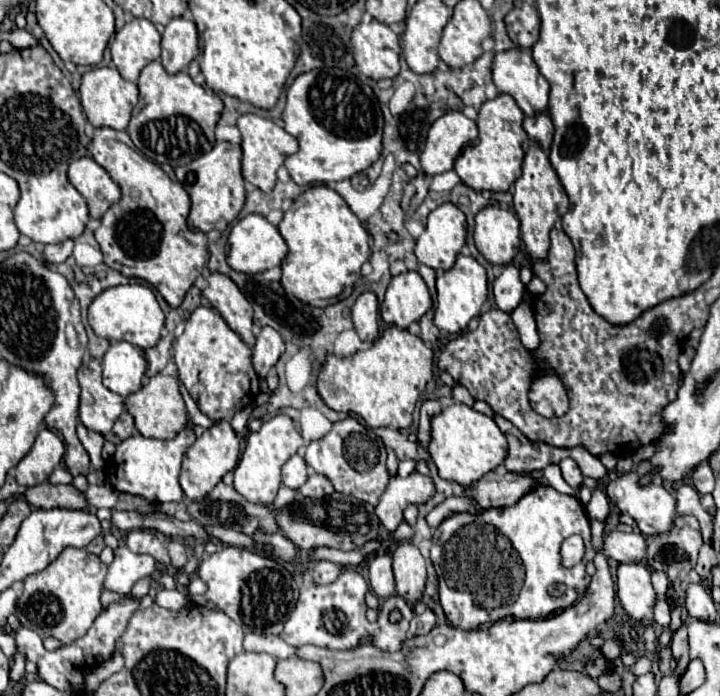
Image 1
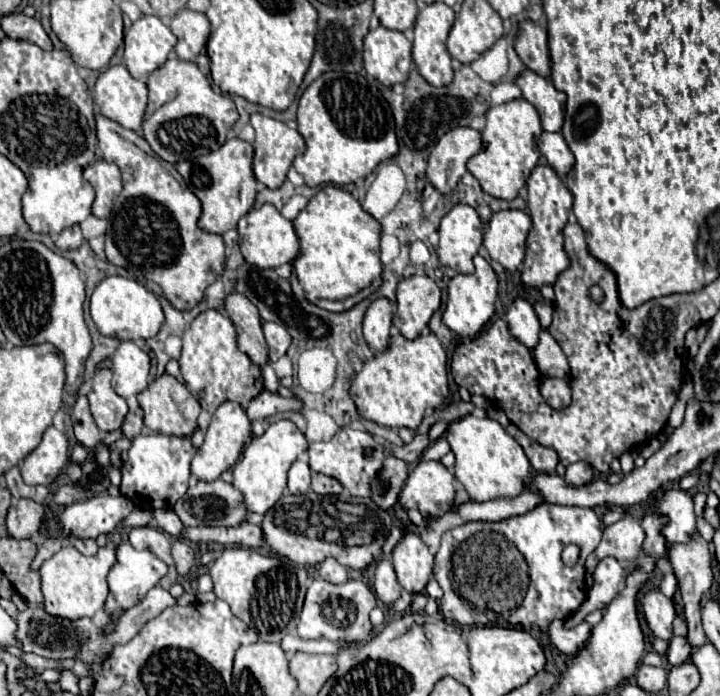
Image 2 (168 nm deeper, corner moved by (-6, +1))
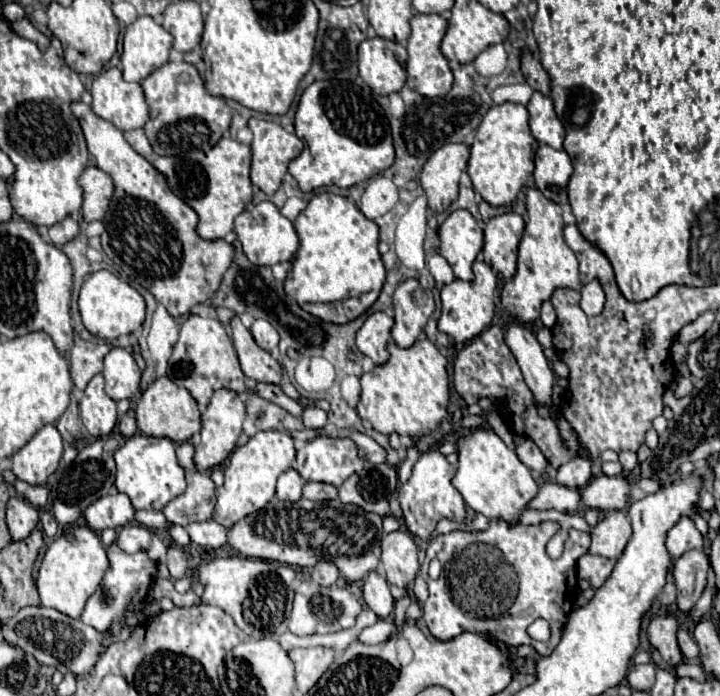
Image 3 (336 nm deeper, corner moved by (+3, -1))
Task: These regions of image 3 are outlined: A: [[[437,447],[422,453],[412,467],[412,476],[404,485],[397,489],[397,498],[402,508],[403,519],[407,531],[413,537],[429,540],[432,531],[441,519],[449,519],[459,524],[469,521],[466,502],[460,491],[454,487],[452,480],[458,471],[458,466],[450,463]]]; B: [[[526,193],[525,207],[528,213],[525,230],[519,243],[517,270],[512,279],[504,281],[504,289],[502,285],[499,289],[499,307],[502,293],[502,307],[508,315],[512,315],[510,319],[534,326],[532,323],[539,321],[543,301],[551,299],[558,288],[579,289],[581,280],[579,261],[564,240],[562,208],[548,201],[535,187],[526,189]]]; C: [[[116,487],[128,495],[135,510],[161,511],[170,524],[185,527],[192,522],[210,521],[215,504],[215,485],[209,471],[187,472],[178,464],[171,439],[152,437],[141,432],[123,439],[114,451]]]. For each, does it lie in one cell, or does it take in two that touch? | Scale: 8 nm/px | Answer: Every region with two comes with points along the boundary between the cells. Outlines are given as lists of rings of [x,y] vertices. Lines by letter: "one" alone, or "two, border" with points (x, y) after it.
A: one
B: one
C: two, border (187, 472), (184, 475), (185, 488), (161, 511)

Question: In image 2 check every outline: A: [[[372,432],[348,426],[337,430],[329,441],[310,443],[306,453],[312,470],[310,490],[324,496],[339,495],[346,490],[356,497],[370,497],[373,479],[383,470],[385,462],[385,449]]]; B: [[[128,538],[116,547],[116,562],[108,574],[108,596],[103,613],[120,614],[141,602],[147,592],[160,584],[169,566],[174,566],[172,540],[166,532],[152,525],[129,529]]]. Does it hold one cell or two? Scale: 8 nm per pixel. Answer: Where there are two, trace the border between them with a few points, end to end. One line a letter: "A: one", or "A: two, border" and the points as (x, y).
A: two, border (312, 472), (316, 471), (332, 476), (344, 489)
B: two, border (128, 538), (127, 540), (135, 548), (138, 550), (148, 548), (168, 567)

